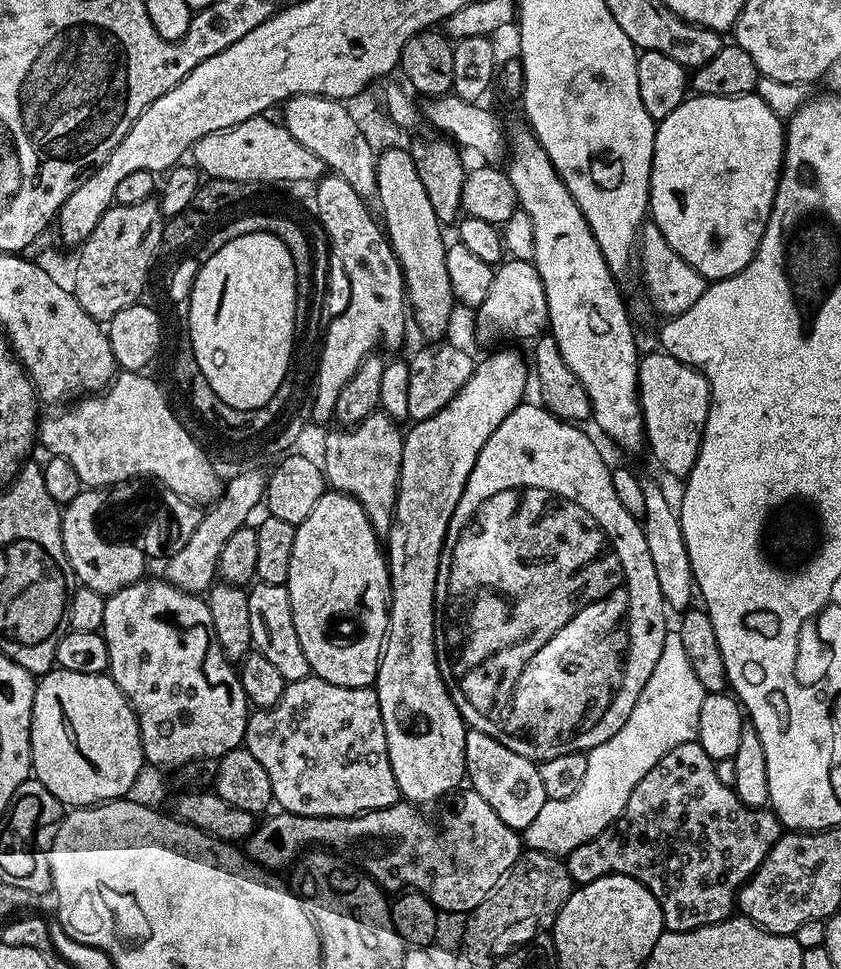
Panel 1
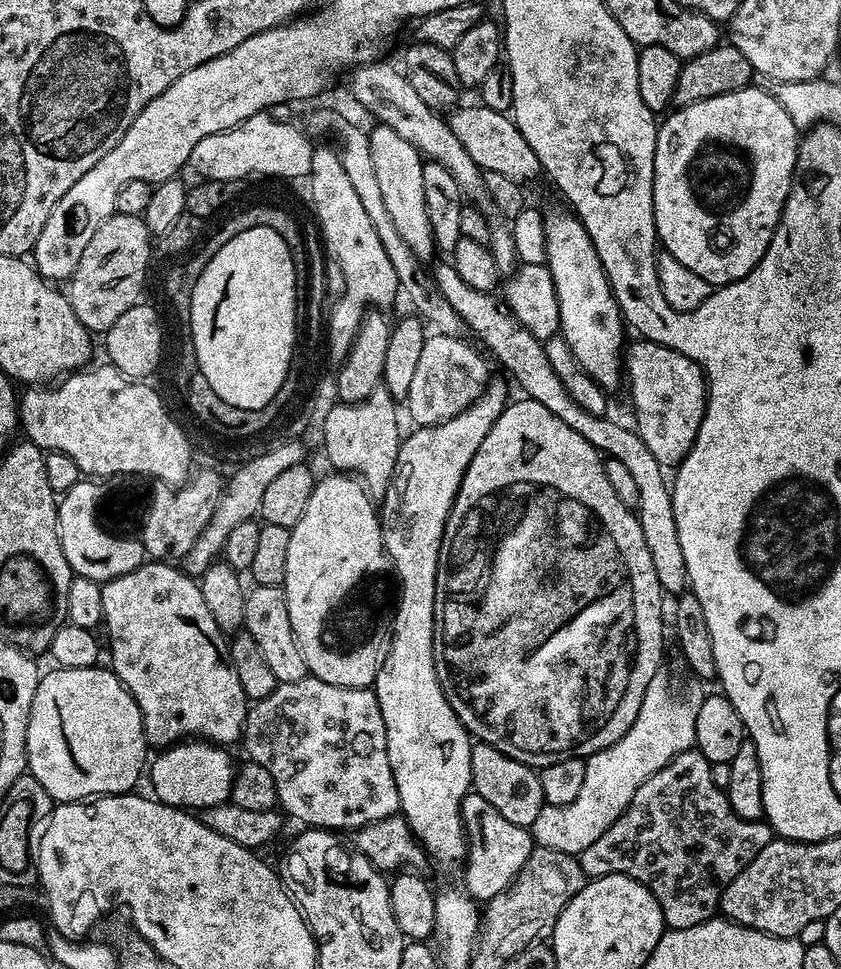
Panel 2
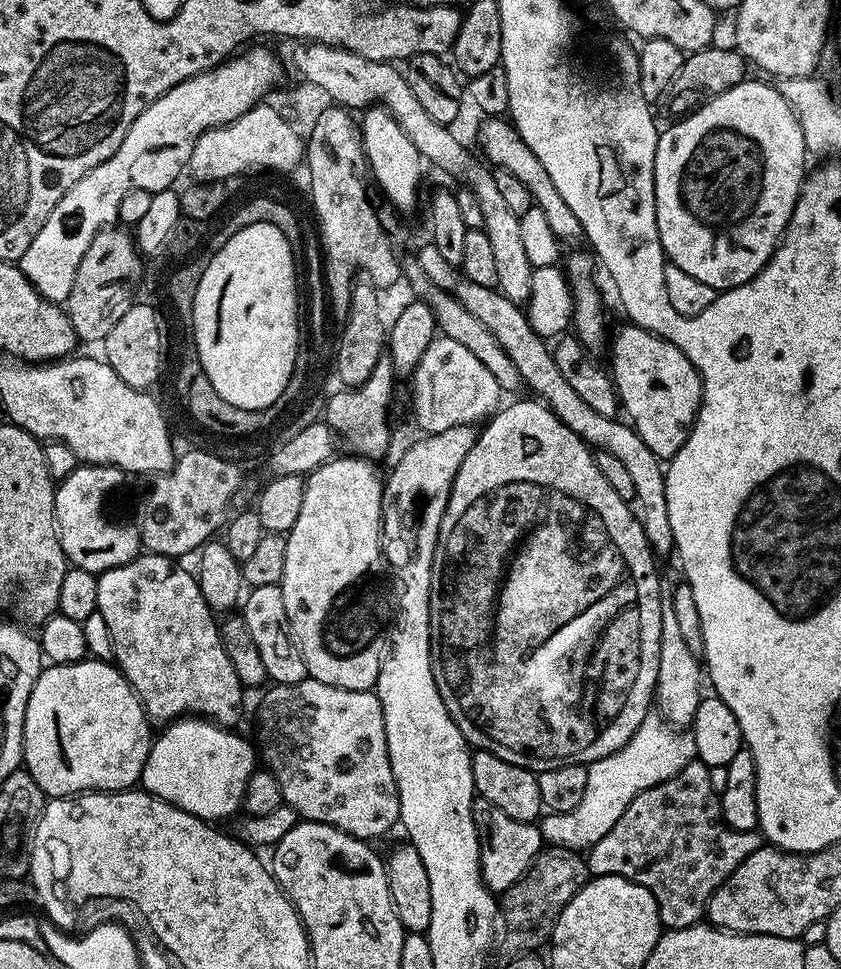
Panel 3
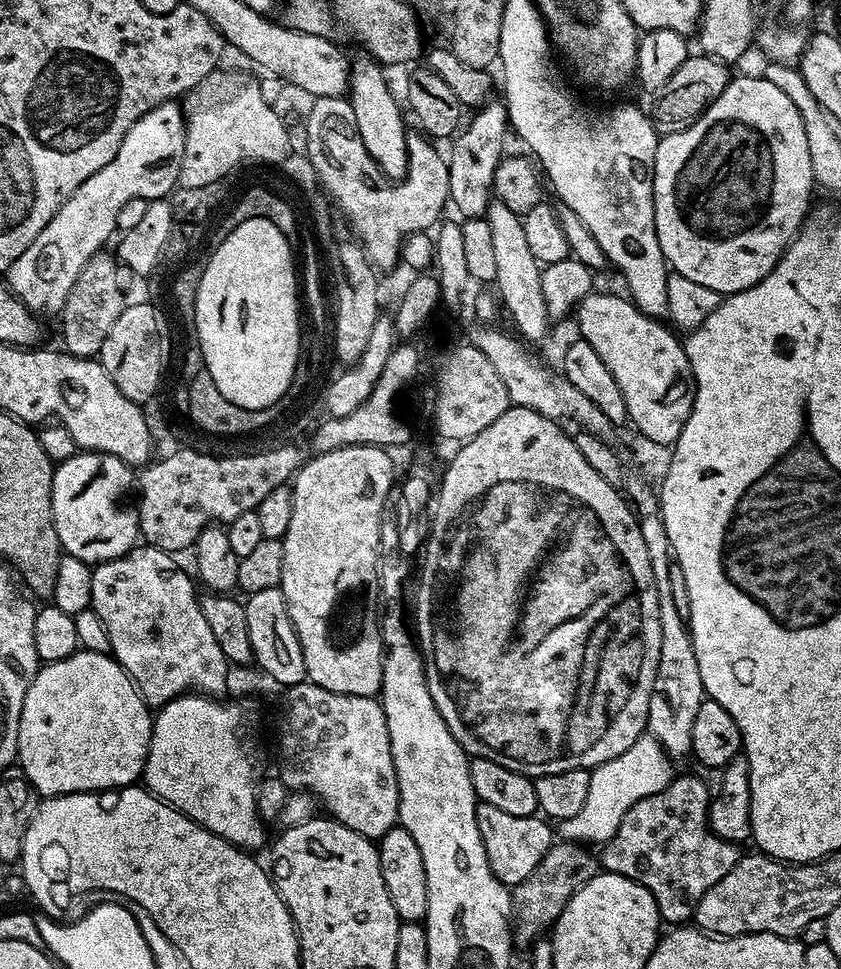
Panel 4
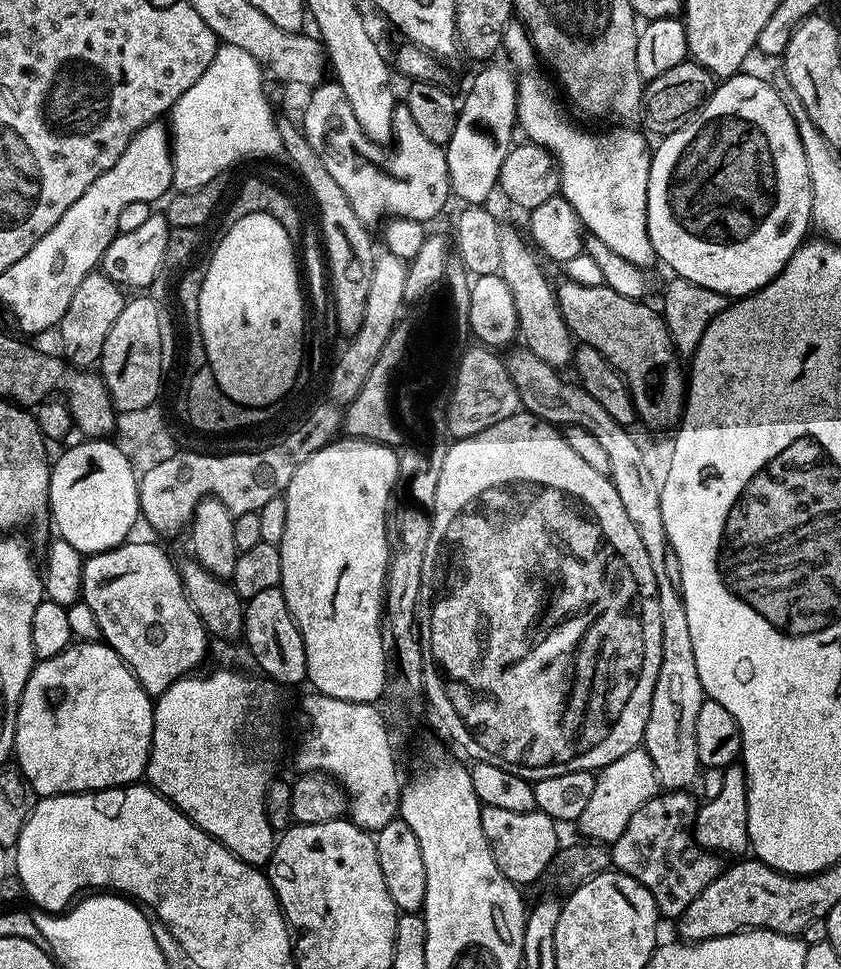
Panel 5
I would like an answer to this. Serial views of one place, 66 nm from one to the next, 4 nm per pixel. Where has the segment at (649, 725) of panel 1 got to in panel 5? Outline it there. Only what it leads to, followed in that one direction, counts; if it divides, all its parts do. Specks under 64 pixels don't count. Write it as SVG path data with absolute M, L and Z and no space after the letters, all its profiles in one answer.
M643 747L630 750L630 754L622 754L622 758L599 769L594 794L590 797L586 810L582 810L578 821L580 832L584 835L581 837L610 846L615 840L622 838L622 830L626 830L626 822L630 822L634 810L638 810L638 806L645 804L657 792L656 771L650 754Z

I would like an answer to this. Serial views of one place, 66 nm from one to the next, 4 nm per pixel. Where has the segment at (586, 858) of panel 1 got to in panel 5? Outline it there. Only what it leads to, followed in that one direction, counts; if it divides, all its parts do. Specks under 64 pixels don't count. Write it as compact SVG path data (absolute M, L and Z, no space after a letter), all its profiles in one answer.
M664 790L651 796L634 810L630 822L626 822L626 830L622 830L622 838L610 845L612 868L646 886L661 917L679 918L686 906L690 906L722 871L721 857L696 842L694 825L698 800L690 793Z

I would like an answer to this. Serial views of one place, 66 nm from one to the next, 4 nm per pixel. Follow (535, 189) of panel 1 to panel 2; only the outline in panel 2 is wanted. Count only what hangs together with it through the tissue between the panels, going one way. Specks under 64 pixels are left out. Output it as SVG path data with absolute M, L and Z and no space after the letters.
M552 208L543 213L546 234L546 258L544 263L554 278L554 290L558 294L560 331L558 335L570 346L570 354L578 358L578 366L594 378L601 388L611 390L622 384L622 369L626 339L626 325L622 304L612 293L613 281L606 278L598 250L575 212L564 208Z

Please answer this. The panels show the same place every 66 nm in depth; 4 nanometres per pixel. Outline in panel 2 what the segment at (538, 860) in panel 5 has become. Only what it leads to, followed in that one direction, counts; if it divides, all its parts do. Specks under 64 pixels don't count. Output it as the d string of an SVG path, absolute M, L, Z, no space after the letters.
M470 790L464 796L460 807L460 815L464 817L464 835L468 838L468 855L466 867L463 869L466 891L473 900L487 902L494 894L502 894L506 886L526 866L526 858L530 858L534 841L529 829L514 826L507 818L502 818L482 794Z

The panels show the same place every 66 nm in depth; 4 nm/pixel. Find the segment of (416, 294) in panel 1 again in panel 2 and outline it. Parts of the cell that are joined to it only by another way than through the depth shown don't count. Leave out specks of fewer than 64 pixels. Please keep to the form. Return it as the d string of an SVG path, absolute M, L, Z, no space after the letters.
M383 126L368 132L371 161L374 164L375 177L378 178L379 189L382 190L386 211L394 222L395 229L410 246L410 250L421 262L427 262L432 252L437 251L436 243L430 230L430 218L426 218L426 194L422 187L422 170L425 157L406 138L394 134L394 130Z

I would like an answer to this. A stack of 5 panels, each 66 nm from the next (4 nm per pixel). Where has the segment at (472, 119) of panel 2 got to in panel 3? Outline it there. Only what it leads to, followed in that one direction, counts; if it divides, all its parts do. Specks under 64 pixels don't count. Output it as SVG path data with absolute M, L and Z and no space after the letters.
M488 118L484 122L485 124L480 128L480 148L485 156L483 159L501 172L514 174L526 186L531 192L533 203L545 211L550 227L562 242L583 241L584 231L580 220L575 217L570 206L566 206L561 194L555 189L550 174L547 173L542 162L538 161L537 155L530 150L530 146L526 146L526 142L516 133L515 126L504 118Z

